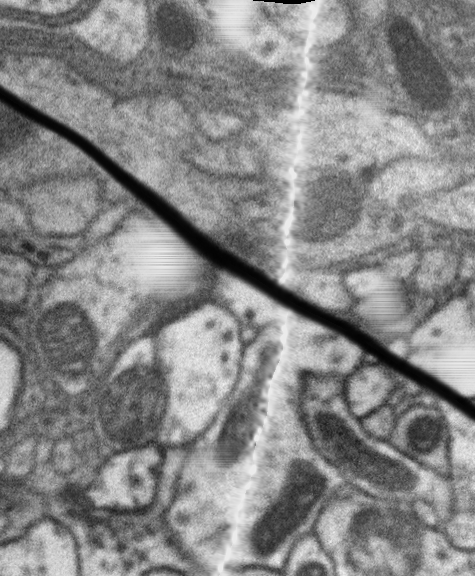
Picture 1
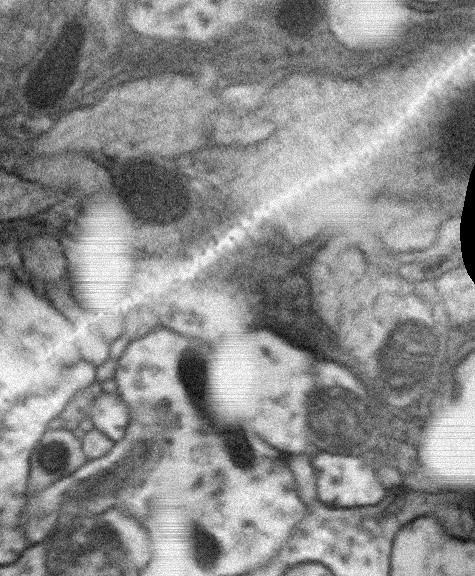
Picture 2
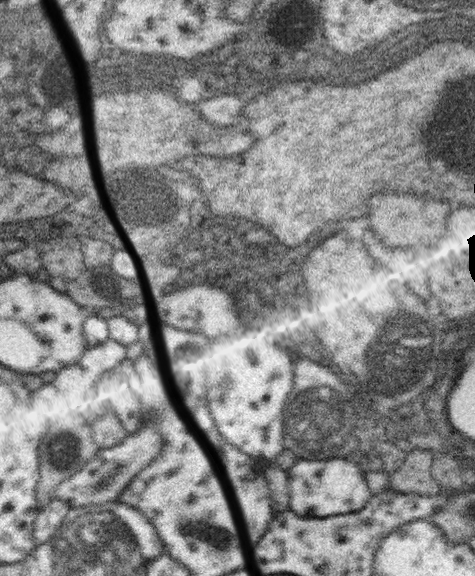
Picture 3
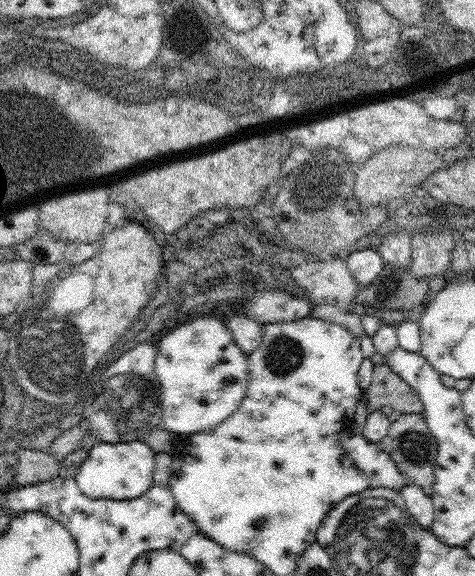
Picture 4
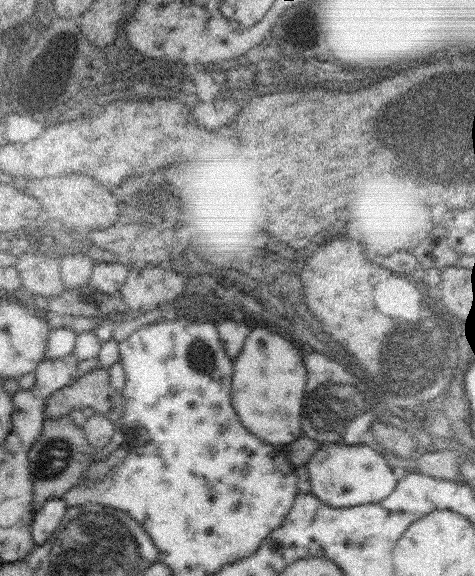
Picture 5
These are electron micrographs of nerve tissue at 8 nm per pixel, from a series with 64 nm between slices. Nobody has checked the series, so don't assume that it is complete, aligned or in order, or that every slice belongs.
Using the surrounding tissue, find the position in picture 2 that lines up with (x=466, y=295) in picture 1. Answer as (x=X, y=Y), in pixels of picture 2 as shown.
(x=14, y=282)

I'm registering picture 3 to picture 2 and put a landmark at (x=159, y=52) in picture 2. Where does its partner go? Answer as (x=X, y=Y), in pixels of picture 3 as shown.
(x=137, y=64)

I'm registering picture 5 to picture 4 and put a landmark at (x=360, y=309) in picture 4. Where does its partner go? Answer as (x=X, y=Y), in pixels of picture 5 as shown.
(x=118, y=313)

